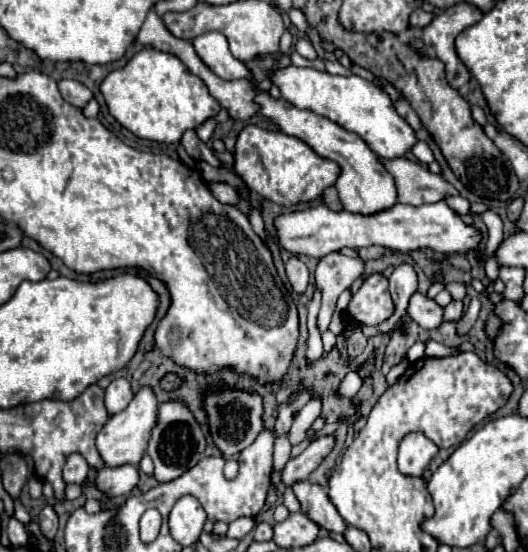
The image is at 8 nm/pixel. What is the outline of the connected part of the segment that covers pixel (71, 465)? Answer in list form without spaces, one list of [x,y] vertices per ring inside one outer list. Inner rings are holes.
[[[71,453],[63,467],[65,483],[83,483],[87,473],[89,473],[89,465],[87,465],[85,457],[81,457],[79,453]]]

